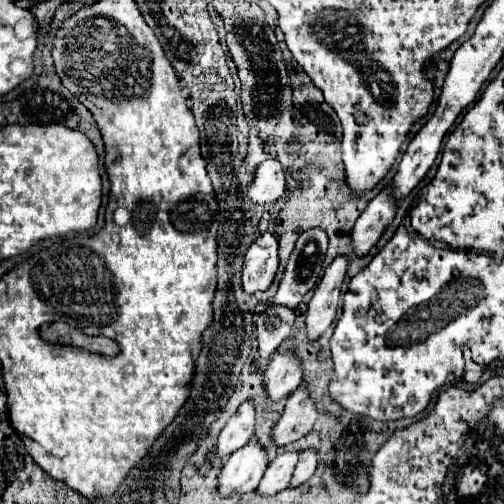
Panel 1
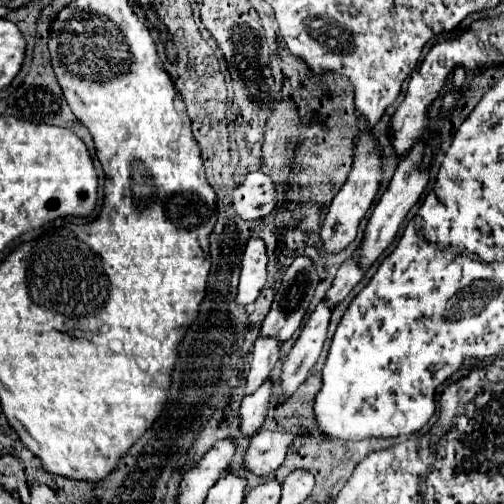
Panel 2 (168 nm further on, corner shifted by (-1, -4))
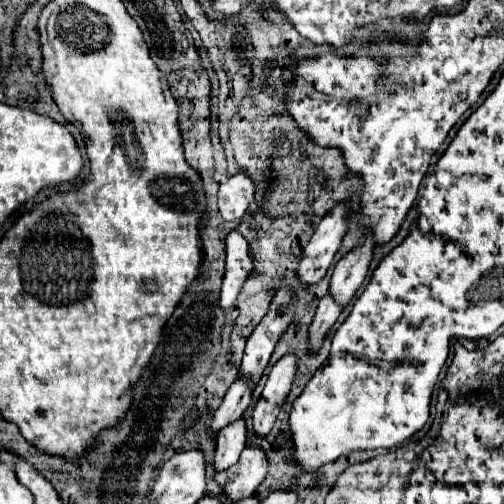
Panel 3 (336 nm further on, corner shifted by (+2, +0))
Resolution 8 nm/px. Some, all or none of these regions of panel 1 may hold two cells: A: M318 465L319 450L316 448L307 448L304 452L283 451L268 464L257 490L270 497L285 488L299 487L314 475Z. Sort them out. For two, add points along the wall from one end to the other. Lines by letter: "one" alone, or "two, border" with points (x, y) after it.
A: two, border (301, 452), (293, 469), (289, 482), (290, 486)

